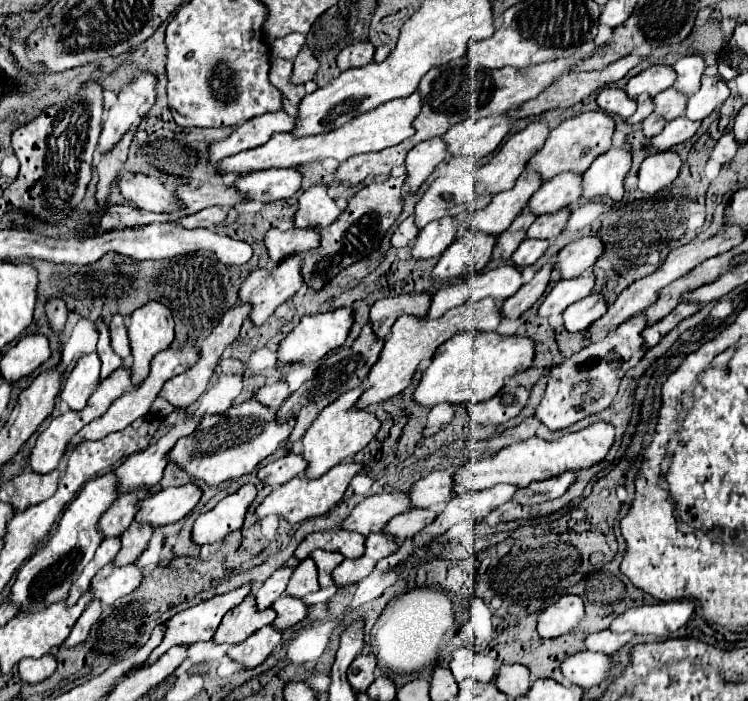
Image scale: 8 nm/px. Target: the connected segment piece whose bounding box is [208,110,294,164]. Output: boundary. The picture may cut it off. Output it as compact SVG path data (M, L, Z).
M284 110L256 116L252 120L246 120L242 126L230 132L230 136L226 136L224 140L212 142L208 146L208 160L216 164L226 156L238 154L248 148L258 148L266 144L274 132L290 132L292 128L294 128L294 118L290 118Z

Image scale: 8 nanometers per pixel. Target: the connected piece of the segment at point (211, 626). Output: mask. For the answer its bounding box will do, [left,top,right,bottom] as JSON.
[130,584,250,672]

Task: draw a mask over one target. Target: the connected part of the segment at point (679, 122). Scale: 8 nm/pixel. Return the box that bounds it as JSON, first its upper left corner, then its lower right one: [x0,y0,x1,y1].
[650,116,700,152]

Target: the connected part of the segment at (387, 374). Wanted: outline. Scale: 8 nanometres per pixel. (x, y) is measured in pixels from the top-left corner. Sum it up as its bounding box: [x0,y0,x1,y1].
[354,300,500,410]

